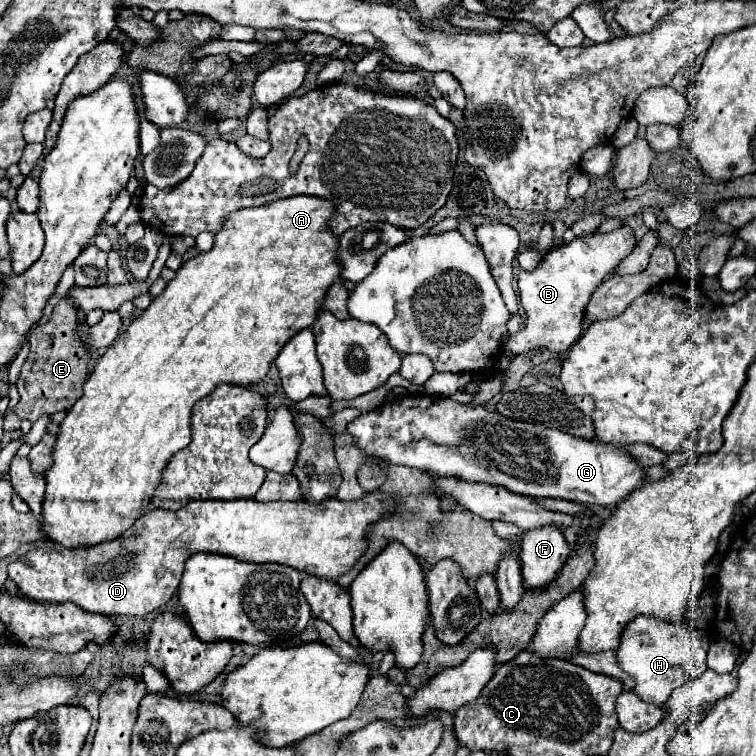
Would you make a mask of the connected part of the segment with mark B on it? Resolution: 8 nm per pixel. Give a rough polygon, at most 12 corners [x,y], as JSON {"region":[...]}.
{"region":[[629,225],[551,249],[517,281],[505,349],[571,349],[591,293],[637,241]]}

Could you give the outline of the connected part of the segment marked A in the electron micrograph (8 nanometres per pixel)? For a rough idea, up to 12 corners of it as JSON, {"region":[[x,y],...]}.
{"region":[[337,207],[231,213],[97,359],[41,527],[149,511],[191,409],[261,381],[341,277]]}

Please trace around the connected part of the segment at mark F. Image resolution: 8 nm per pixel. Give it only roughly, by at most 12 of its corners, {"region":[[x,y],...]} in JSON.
{"region":[[557,525],[523,531],[523,585],[549,585],[571,547]]}

